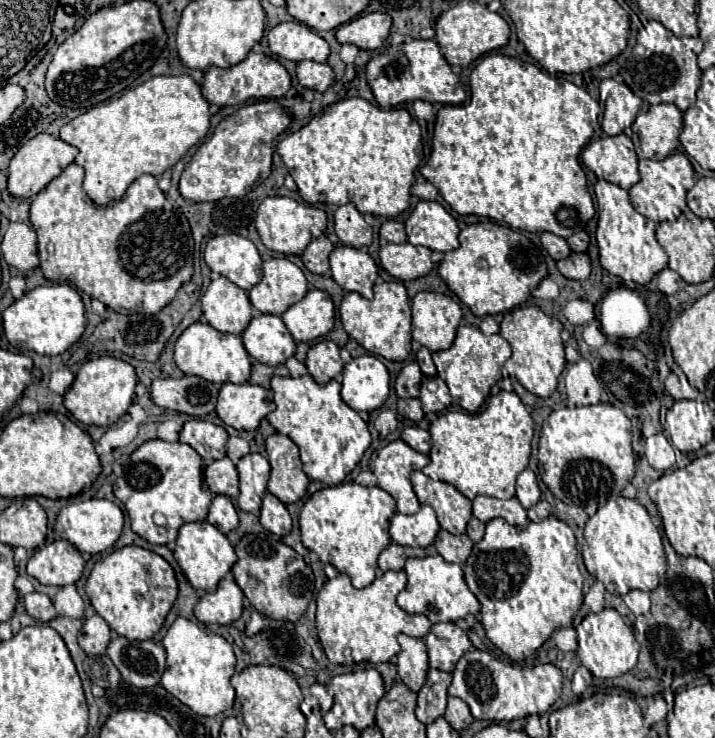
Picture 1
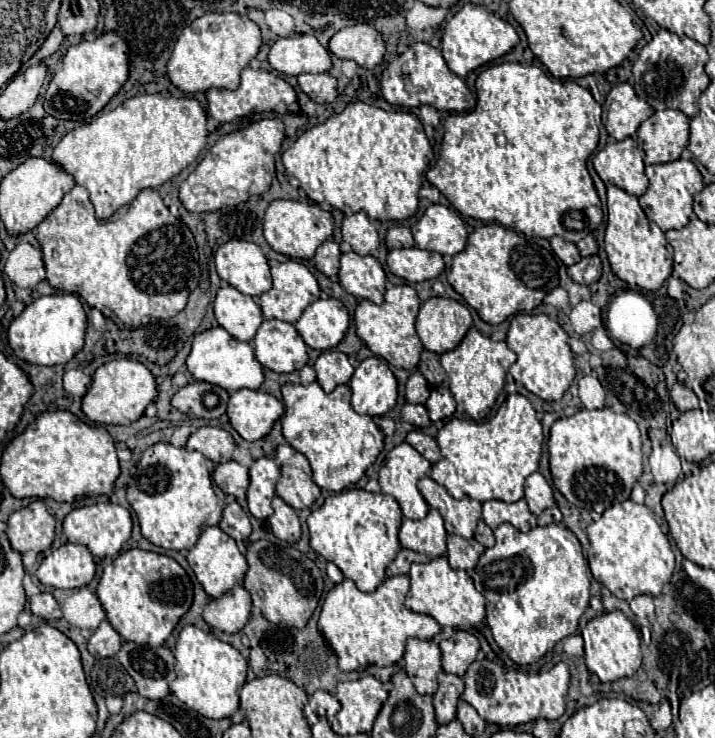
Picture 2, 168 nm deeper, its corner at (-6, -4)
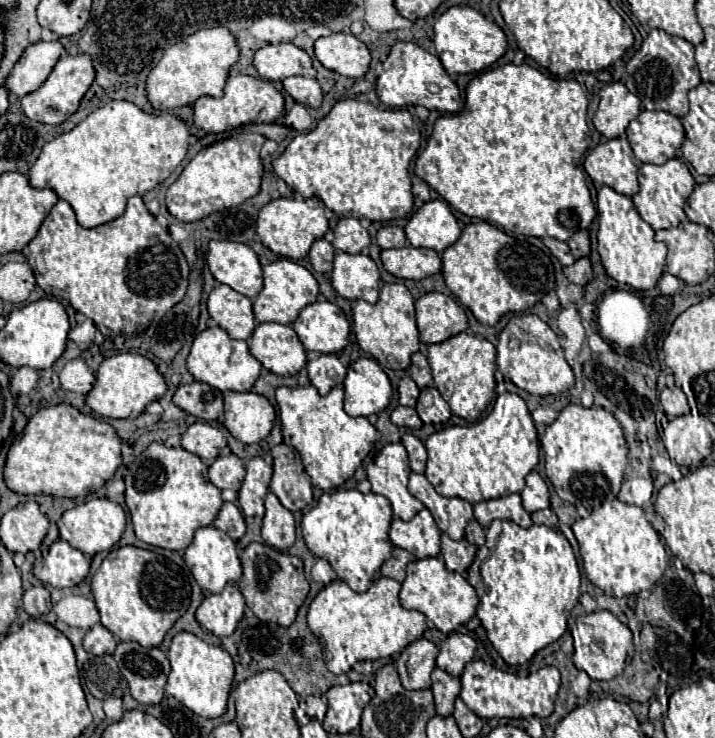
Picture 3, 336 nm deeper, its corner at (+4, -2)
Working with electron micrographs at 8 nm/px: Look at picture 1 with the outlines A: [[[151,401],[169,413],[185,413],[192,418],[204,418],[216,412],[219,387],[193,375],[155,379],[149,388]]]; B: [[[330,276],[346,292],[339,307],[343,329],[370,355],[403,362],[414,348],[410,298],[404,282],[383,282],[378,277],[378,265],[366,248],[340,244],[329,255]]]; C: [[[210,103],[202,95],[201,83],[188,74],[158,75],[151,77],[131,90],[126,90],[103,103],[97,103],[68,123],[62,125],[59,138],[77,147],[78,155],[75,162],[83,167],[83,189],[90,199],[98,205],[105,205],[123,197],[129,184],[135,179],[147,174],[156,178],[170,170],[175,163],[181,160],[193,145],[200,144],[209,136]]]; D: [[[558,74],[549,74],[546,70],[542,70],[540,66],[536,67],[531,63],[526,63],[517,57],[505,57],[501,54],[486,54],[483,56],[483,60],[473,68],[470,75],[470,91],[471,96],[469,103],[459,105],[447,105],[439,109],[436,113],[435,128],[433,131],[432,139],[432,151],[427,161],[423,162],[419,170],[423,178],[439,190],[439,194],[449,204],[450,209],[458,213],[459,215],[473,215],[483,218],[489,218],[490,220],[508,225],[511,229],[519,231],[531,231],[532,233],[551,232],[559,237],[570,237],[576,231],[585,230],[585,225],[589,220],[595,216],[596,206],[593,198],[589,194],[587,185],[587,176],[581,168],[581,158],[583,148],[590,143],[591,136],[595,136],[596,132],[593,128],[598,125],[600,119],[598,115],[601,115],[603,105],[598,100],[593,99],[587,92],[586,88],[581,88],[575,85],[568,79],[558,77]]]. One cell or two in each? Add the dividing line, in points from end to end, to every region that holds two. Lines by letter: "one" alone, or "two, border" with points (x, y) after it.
A: one
B: two, border (379, 280), (372, 287), (373, 296), (370, 299), (367, 299), (358, 292), (346, 292)
C: one
D: one

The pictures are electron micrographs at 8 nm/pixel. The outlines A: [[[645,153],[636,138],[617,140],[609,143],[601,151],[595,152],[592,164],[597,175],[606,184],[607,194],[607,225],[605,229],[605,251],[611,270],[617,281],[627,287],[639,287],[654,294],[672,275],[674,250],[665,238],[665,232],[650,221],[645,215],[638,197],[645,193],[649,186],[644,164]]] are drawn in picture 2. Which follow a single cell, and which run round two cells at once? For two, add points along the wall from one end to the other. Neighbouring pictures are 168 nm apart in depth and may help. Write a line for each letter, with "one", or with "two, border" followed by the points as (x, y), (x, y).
A: two, border (606, 184), (614, 184), (637, 198)

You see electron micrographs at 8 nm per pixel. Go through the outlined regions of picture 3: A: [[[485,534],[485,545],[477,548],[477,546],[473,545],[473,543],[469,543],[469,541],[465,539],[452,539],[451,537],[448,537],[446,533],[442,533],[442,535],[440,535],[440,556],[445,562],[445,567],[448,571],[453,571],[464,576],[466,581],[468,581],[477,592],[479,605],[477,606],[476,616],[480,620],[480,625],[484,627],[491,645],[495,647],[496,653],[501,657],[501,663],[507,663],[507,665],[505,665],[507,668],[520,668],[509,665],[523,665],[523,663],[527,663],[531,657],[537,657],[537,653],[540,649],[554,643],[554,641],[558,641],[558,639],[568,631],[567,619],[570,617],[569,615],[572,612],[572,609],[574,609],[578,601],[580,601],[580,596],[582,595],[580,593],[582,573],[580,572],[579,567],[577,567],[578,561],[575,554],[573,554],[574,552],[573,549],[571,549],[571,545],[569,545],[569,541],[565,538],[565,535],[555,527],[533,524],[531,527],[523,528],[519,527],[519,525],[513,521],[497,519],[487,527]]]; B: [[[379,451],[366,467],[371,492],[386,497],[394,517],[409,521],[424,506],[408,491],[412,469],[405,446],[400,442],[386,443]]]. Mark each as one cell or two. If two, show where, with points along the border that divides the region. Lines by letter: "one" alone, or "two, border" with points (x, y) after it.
A: two, border (478, 548), (466, 568), (465, 576)
B: one

